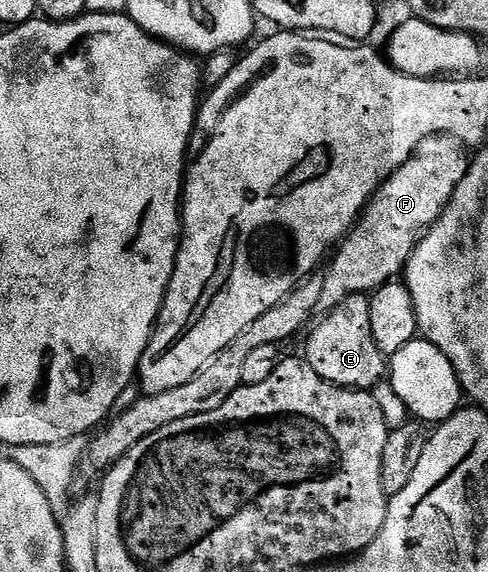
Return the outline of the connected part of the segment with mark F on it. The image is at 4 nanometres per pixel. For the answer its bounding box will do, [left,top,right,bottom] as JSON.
[319,133,470,312]

